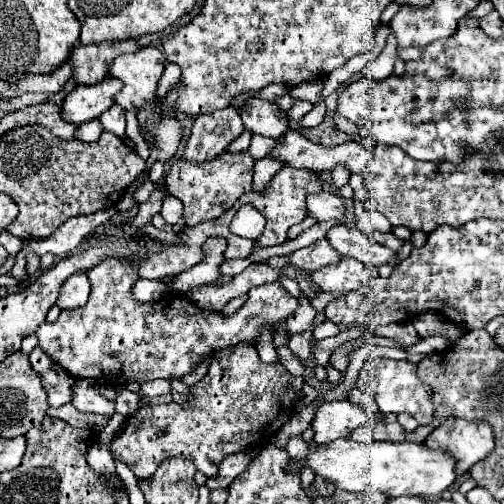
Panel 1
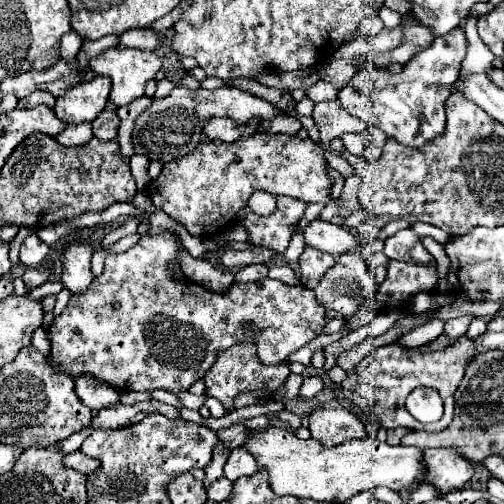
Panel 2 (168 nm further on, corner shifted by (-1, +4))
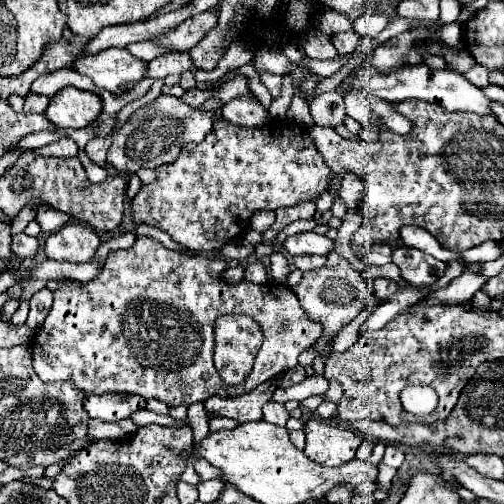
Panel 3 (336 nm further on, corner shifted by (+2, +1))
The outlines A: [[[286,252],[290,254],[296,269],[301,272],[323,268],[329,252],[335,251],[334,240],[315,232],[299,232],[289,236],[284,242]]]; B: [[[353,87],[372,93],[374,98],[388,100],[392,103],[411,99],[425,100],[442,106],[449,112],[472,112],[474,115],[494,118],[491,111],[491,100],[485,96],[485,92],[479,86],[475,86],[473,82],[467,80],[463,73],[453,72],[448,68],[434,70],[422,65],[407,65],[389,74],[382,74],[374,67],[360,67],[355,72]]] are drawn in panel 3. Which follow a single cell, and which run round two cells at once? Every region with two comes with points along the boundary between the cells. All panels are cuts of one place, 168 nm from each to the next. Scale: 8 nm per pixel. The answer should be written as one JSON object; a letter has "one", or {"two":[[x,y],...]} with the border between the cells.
{"A":{"two":[[292,257],[298,254],[316,254],[325,257]]},"B":"one"}

